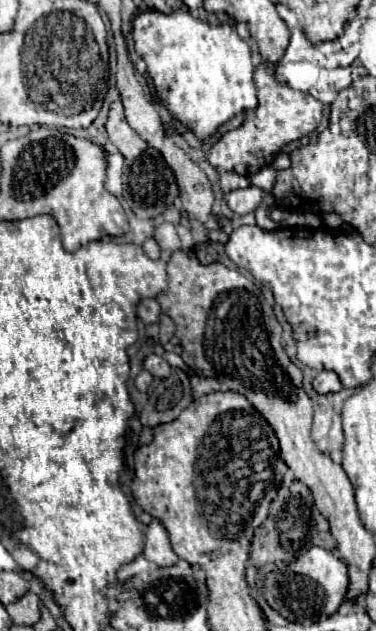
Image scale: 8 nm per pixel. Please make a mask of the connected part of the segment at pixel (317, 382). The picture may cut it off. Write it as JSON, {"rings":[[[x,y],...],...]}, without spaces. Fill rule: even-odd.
{"rings":[[[319,371],[317,377],[313,379],[313,389],[321,395],[327,395],[327,393],[337,393],[343,389],[339,377],[335,371]]]}

